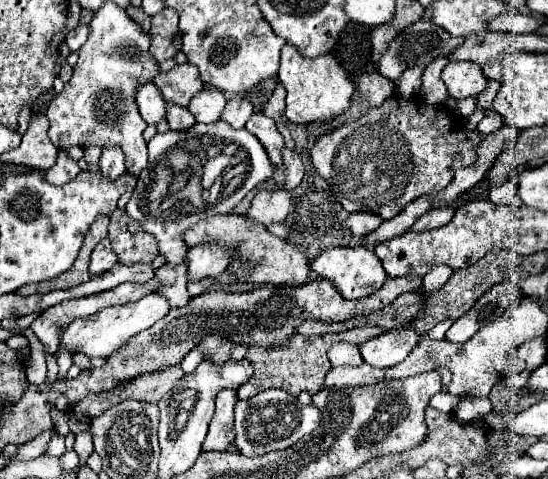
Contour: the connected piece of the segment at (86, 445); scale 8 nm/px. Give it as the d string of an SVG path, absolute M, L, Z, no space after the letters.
M84 431L84 433L78 433L78 435L76 435L74 451L78 453L78 457L80 457L80 461L82 461L82 463L84 463L84 461L88 459L88 455L94 451L94 447L92 447L92 435L90 435L88 431Z

